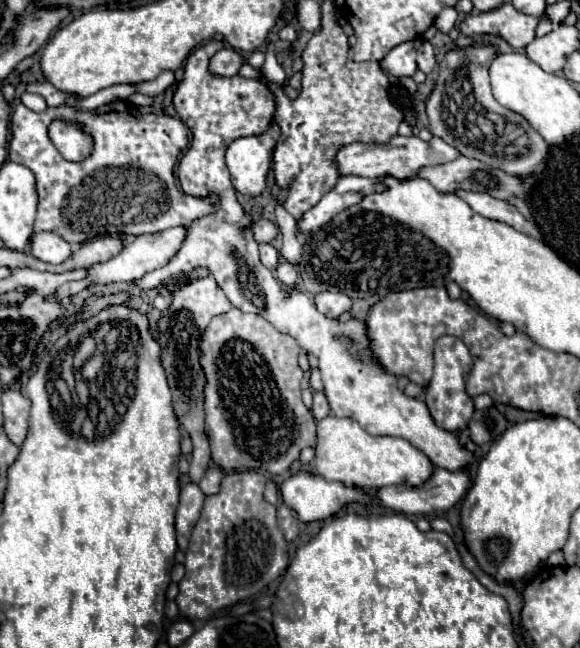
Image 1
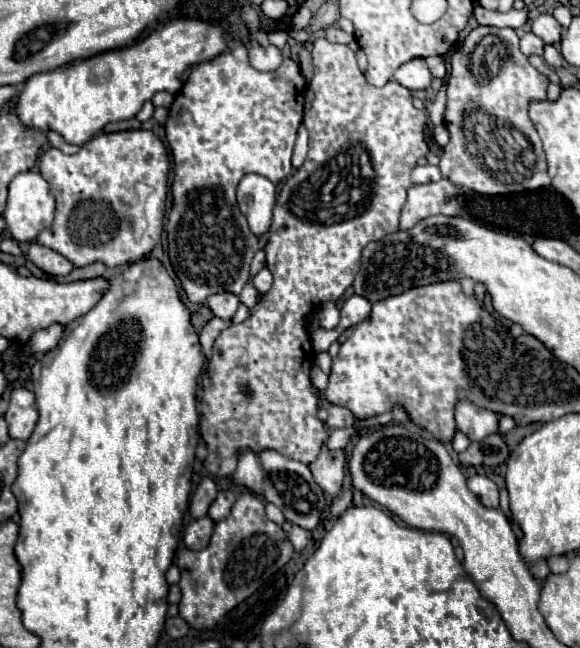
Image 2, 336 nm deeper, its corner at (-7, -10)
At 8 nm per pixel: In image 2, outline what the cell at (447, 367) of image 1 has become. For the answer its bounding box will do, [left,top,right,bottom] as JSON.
[455,400,499,442]

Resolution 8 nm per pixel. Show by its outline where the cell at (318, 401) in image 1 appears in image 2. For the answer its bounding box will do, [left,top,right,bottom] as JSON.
[325,404,355,428]

